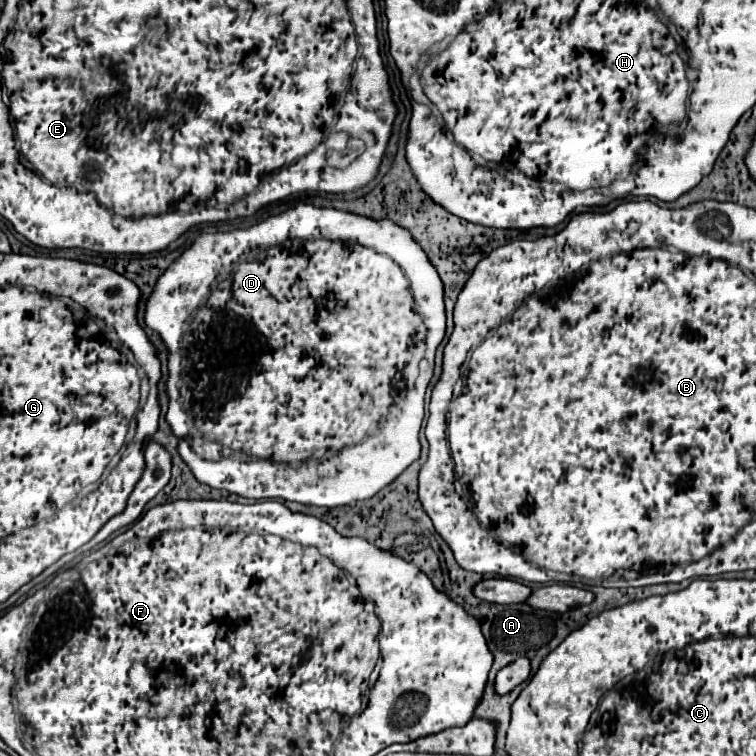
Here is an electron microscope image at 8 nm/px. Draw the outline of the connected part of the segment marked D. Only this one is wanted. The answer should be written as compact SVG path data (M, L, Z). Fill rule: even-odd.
M297 200L292 206L279 214L269 215L261 222L249 227L234 228L227 233L199 235L197 241L159 277L155 291L147 301L145 323L151 329L155 329L167 343L169 352L169 378L165 381L166 394L169 398L167 421L173 433L179 437L181 457L183 461L187 461L197 481L207 483L213 489L227 489L247 499L285 499L285 501L297 501L303 505L339 507L339 505L349 505L349 503L373 497L379 489L395 481L421 455L419 429L425 415L423 397L433 375L435 349L445 335L443 281L439 279L437 269L429 263L423 249L415 245L415 239L411 237L411 233L389 219L373 221L369 217L359 217L359 215L351 215L351 213L343 213L335 209L319 209L305 200ZM299 237L307 237L307 239L327 237L331 241L327 239L307 241ZM423 357L429 357L429 371L419 369L419 363L423 361Z

